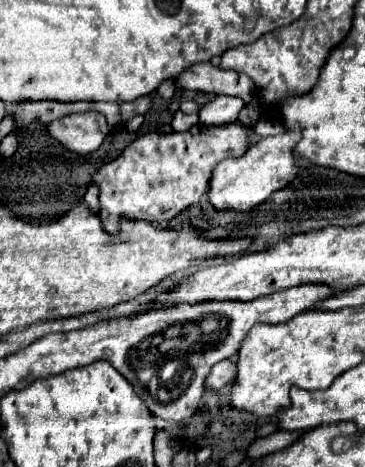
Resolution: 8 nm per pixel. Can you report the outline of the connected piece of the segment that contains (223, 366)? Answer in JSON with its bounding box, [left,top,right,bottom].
[206,360,238,390]

